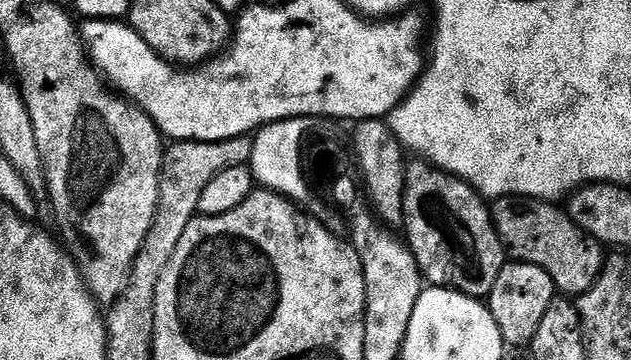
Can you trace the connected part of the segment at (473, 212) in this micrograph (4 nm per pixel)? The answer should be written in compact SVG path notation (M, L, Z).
M410 161L405 170L403 208L409 206L409 214L425 214L425 210L421 210L421 202L433 202L437 222L445 222L449 238L453 238L453 242L461 242L461 246L465 246L465 254L469 254L469 258L465 258L465 262L473 266L473 278L469 278L469 282L473 282L473 286L477 286L477 282L485 282L485 286L495 288L495 280L499 280L499 272L507 261L507 251L497 235L490 203L475 187L427 161Z

